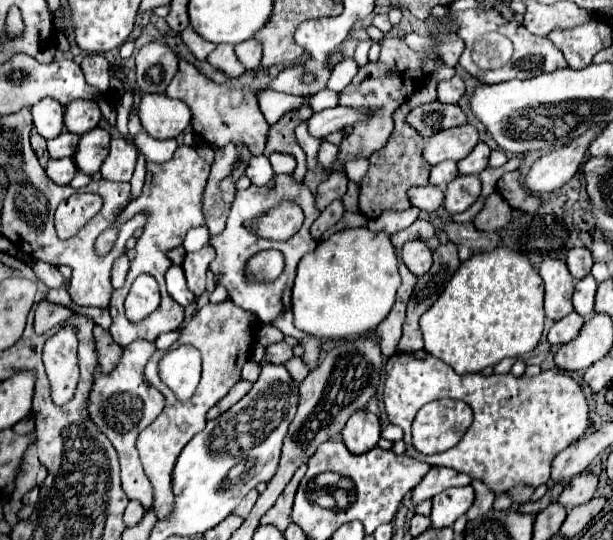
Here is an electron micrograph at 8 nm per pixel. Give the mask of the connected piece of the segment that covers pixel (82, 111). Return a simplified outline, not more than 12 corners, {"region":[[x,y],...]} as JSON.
{"region":[[74,100],[64,108],[64,126],[86,134],[102,114],[94,100]]}

